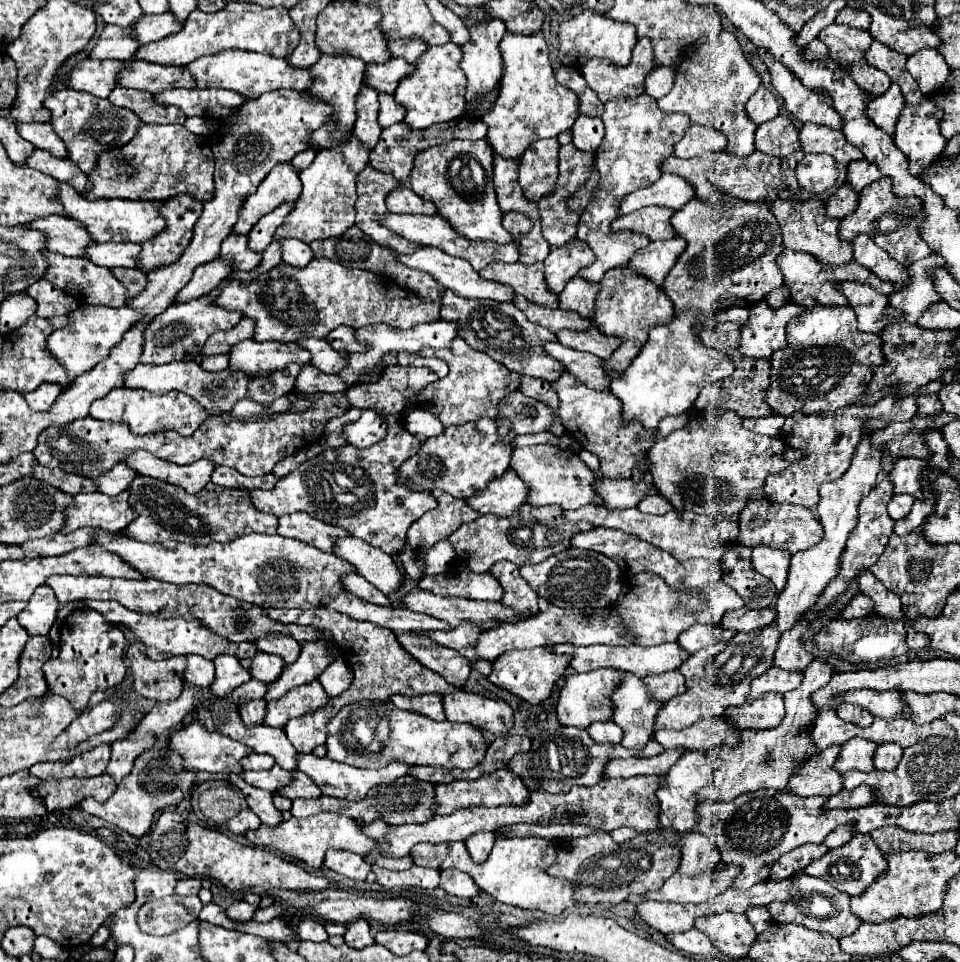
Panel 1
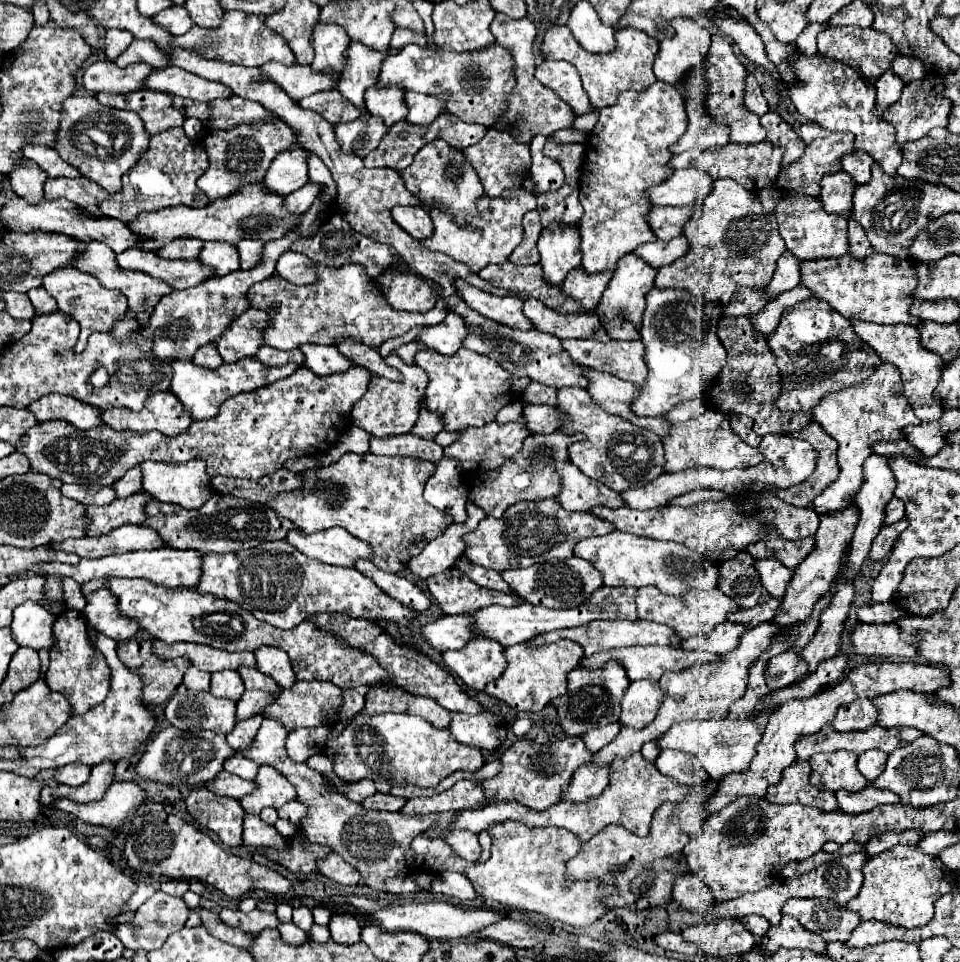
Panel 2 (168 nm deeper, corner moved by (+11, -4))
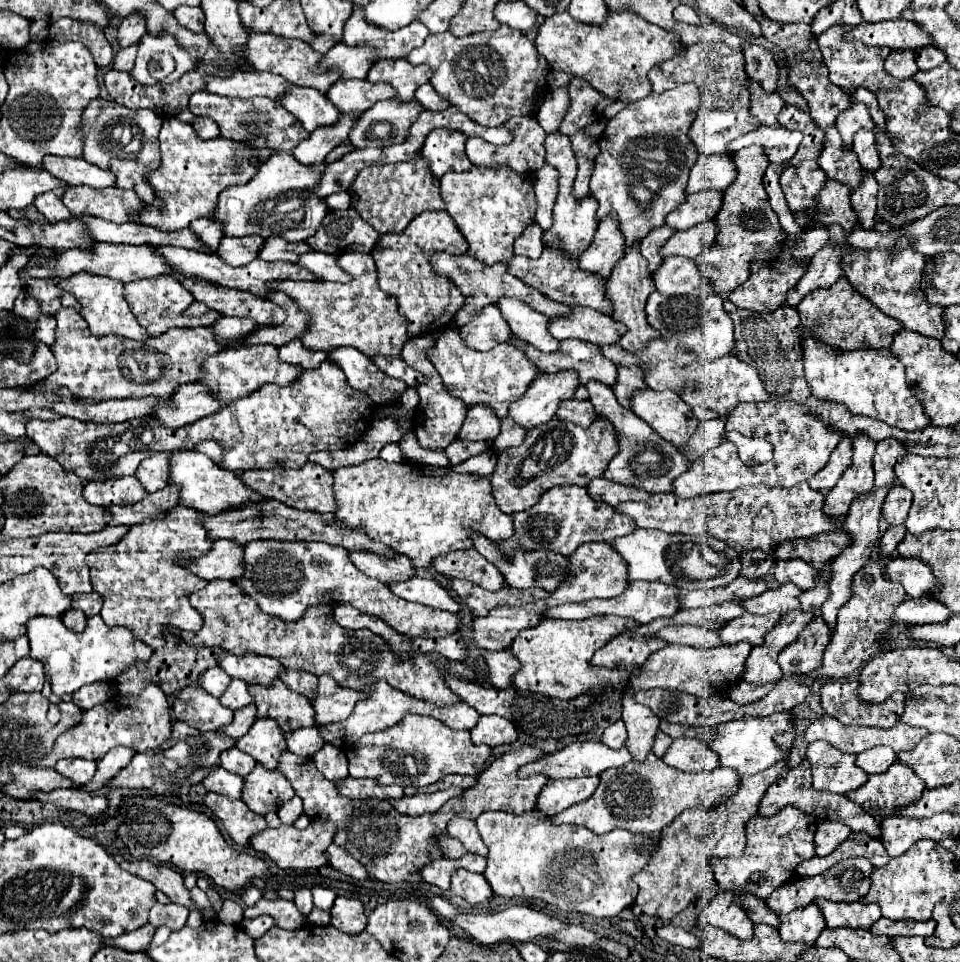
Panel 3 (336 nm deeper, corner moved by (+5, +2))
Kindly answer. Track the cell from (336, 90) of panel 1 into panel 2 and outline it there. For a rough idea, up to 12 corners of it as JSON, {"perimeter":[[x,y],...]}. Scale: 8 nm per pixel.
{"perimeter":[[316,21],[310,43],[312,69],[332,67],[336,77],[346,63],[350,39],[344,27]]}

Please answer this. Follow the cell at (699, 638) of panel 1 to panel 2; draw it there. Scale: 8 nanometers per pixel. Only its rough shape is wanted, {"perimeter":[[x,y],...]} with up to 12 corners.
{"perimeter":[[726,621],[682,641],[688,651],[724,655],[740,645],[746,625]]}

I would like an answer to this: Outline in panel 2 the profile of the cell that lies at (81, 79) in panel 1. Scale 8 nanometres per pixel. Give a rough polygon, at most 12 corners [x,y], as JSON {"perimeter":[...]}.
{"perimeter":[[96,61],[84,73],[90,93],[144,89],[148,63],[116,67]]}

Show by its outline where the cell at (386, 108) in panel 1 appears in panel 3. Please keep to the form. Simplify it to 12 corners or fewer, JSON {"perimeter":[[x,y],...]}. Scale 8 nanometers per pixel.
{"perimeter":[[382,59],[370,83],[392,85],[396,99],[412,101],[432,75],[426,65]]}

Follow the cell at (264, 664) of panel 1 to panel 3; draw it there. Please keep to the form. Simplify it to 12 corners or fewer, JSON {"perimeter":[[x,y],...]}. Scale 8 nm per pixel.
{"perimeter":[[274,679],[248,689],[258,717],[288,731],[314,725],[310,701]]}

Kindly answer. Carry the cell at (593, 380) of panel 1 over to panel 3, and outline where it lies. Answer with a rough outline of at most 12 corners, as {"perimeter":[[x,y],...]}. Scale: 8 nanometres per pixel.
{"perimeter":[[674,391],[632,393],[636,417],[682,447],[698,425]]}

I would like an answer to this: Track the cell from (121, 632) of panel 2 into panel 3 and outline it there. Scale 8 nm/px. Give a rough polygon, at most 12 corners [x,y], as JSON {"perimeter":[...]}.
{"perimeter":[[176,505],[88,555],[106,625],[152,649],[202,627],[176,563],[212,541]]}

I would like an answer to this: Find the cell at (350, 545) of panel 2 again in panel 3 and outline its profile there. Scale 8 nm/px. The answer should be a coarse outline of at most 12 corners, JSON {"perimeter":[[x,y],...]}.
{"perimeter":[[348,551],[352,563],[366,575],[404,581],[416,575],[406,555]]}

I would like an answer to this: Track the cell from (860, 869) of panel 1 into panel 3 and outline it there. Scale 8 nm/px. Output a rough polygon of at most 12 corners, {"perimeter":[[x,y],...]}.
{"perimeter":[[836,863],[814,877],[780,885],[766,907],[782,919],[814,897],[858,901],[870,889],[872,863]]}

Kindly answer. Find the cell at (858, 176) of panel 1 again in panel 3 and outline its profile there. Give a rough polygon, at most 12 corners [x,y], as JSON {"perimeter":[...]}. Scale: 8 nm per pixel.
{"perimeter":[[858,131],[854,153],[864,171],[880,165],[872,131]]}

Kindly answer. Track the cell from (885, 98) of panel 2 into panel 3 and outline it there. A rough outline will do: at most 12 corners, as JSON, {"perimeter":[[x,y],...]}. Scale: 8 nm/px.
{"perimeter":[[914,51],[890,53],[886,71],[898,79],[918,71]]}

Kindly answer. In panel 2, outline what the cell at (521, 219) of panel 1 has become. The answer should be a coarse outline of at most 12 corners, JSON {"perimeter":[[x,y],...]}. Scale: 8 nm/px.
{"perimeter":[[526,189],[482,195],[458,225],[432,207],[434,235],[422,245],[474,273],[508,261],[522,239]]}

